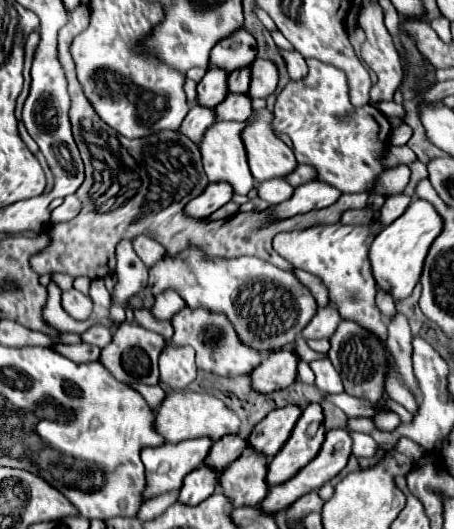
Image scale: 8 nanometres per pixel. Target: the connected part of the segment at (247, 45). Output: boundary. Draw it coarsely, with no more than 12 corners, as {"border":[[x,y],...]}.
{"border":[[245,29],[211,49],[209,65],[231,73],[251,65],[255,39]]}

